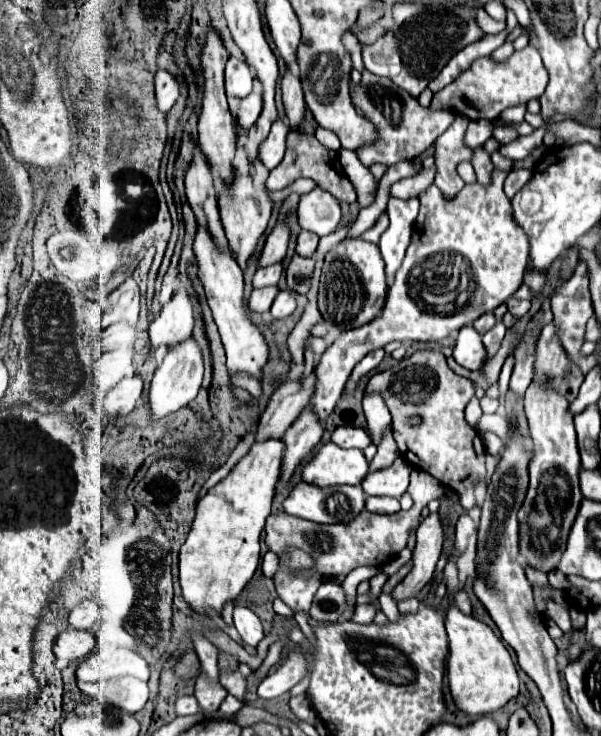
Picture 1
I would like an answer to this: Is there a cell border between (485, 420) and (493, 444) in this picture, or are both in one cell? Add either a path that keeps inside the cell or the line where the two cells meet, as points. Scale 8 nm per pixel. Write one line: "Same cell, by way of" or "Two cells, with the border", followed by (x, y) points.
Two cells, with the border (481, 434), (492, 432), (495, 433), (498, 437), (500, 437), (500, 439), (503, 439), (504, 441)

